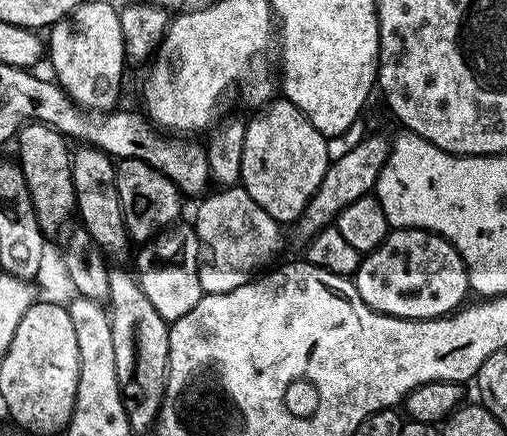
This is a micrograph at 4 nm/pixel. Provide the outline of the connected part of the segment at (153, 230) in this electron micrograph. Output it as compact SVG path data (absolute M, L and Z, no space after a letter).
M121 158L114 170L114 182L120 195L126 232L135 242L145 243L157 237L179 220L178 212L182 209L183 194L160 171L148 167L148 163L140 159Z

